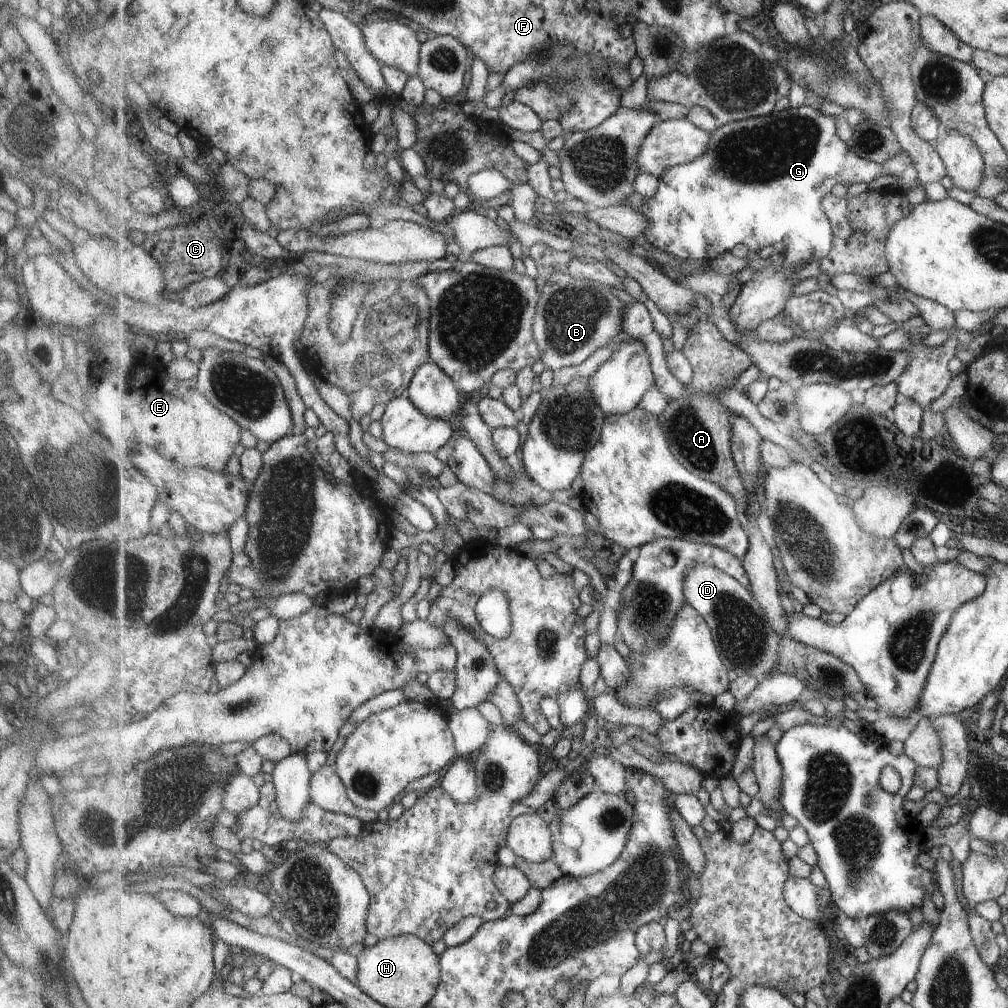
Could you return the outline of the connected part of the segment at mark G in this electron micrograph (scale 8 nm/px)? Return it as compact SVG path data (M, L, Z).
M801 106L800 108L788 108L781 112L775 112L768 116L754 117L745 121L731 122L719 128L719 131L712 136L710 146L707 153L701 156L701 159L685 165L676 165L670 167L662 173L659 178L659 188L651 198L644 198L643 205L640 210L645 217L648 218L649 227L646 229L645 238L651 246L672 255L673 257L687 260L699 259L706 262L711 262L719 256L730 253L735 246L739 244L745 245L747 248L758 252L767 246L779 246L779 244L789 244L789 242L797 242L797 244L809 244L813 246L811 260L808 263L822 259L824 260L833 249L834 241L836 240L833 226L831 225L828 215L823 209L824 199L831 195L835 184L851 185L854 183L871 183L874 179L880 178L882 175L901 175L909 166L914 167L911 156L904 150L903 154L899 154L896 158L885 163L875 163L874 161L866 161L863 157L858 156L848 142L841 140L839 136L839 124L835 117L825 116L820 110L810 108L809 106Z

